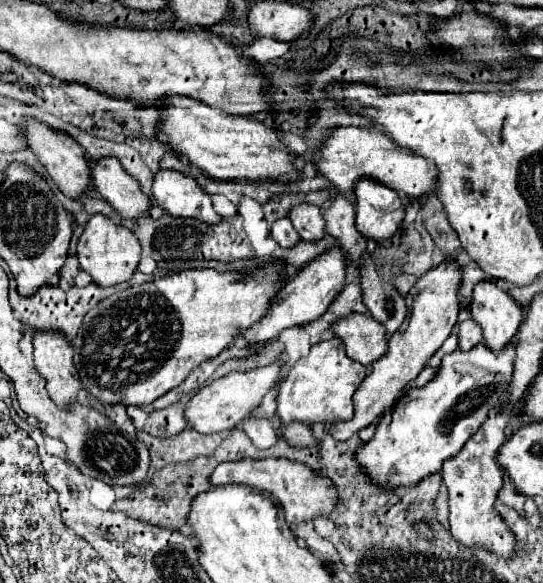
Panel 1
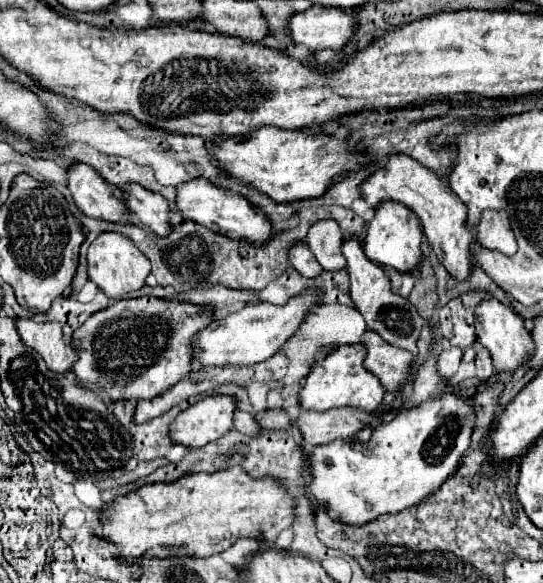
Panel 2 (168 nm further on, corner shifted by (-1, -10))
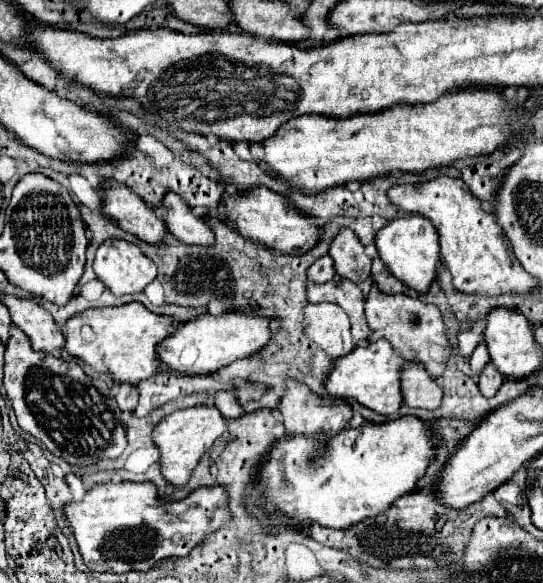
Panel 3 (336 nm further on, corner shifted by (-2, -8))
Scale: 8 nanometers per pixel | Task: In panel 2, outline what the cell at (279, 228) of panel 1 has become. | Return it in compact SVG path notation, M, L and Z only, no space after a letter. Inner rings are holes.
M294 242L288 248L288 260L290 260L292 268L298 270L300 274L304 274L306 278L314 278L322 272L322 266L316 262L314 254L310 252L310 248L304 242Z

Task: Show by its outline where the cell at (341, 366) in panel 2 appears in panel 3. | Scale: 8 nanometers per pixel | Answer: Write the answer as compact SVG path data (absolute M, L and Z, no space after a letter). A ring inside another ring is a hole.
M371 340L365 348L355 348L347 356L335 360L335 368L327 376L327 392L333 398L353 398L359 404L375 410L383 416L397 412L403 404L401 392L401 370L405 360L391 348L387 340Z

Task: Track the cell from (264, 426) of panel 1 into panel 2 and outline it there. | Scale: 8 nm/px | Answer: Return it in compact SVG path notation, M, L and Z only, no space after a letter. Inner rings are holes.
M236 410L236 416L234 416L234 428L238 430L238 432L242 432L242 434L252 434L252 436L256 436L256 434L260 434L260 426L258 426L258 422L254 420L254 416L252 414L248 414L248 412L242 412L242 410Z

